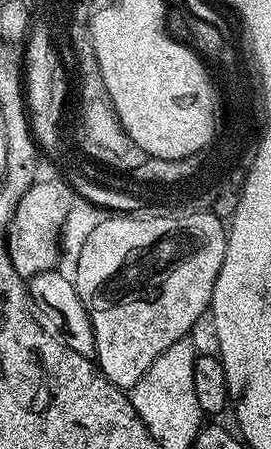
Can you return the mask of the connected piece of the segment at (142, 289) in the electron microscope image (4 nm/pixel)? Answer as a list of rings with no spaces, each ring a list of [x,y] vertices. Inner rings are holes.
[[[120,213],[107,217],[111,218],[97,223],[88,232],[75,262],[73,281],[93,324],[94,361],[113,385],[127,392],[145,376],[149,364],[153,364],[169,344],[188,337],[199,317],[208,313],[213,284],[217,284],[221,260],[225,260],[228,227],[213,214],[161,216],[156,213],[152,218],[139,218],[143,216]]]

